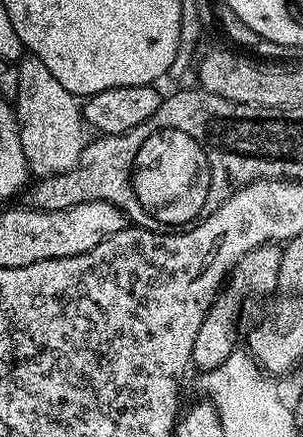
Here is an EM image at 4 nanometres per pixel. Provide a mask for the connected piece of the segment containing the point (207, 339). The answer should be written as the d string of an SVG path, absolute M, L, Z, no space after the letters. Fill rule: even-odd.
M279 243L263 244L250 250L250 254L246 254L236 263L226 281L226 287L217 295L194 342L192 364L200 367L201 373L222 366L222 362L226 362L226 358L230 358L230 354L237 351L236 319L240 316L240 307L243 306L244 300L250 299L251 296L264 296L267 292L277 291L278 266L282 266L283 253L284 249Z

